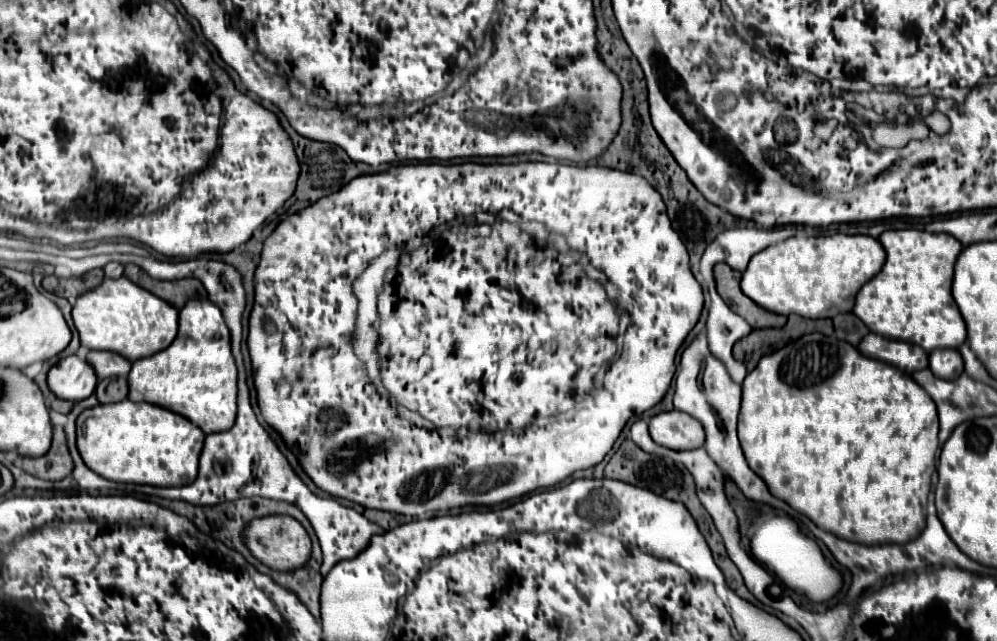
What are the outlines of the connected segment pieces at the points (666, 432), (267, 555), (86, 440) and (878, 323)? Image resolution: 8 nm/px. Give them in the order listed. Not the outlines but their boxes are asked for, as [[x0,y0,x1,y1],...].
[[649,410,705,450],[245,516,311,570],[77,402,205,486],[853,230,965,352]]

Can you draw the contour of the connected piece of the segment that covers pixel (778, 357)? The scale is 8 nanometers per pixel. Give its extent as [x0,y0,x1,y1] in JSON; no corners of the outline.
[737,332,939,544]

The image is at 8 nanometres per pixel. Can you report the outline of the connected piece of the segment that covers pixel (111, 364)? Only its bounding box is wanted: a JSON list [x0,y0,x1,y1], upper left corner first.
[87,350,131,378]

